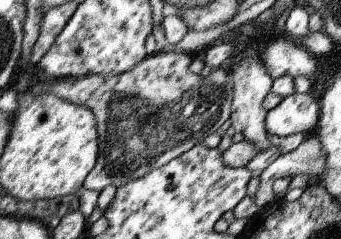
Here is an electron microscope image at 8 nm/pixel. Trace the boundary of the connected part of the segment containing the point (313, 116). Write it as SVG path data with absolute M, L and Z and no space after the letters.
M293 93L283 98L276 108L267 111L264 126L269 134L276 136L309 136L315 133L320 115L316 98L308 93Z

